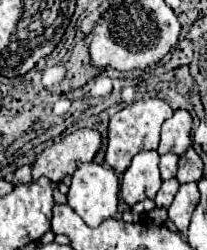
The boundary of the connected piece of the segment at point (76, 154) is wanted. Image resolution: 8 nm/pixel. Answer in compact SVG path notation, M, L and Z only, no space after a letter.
M81 128L63 136L37 156L33 180L47 176L51 182L61 182L61 178L75 172L75 162L91 162L101 144L101 134L93 128Z

